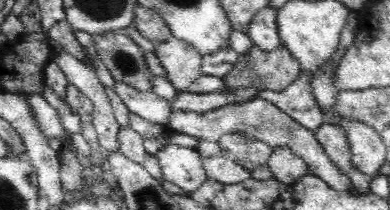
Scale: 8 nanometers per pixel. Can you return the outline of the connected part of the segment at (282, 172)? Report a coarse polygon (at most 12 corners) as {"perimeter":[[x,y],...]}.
{"perimeter":[[273,149],[267,166],[278,181],[294,184],[312,175],[302,156]]}

